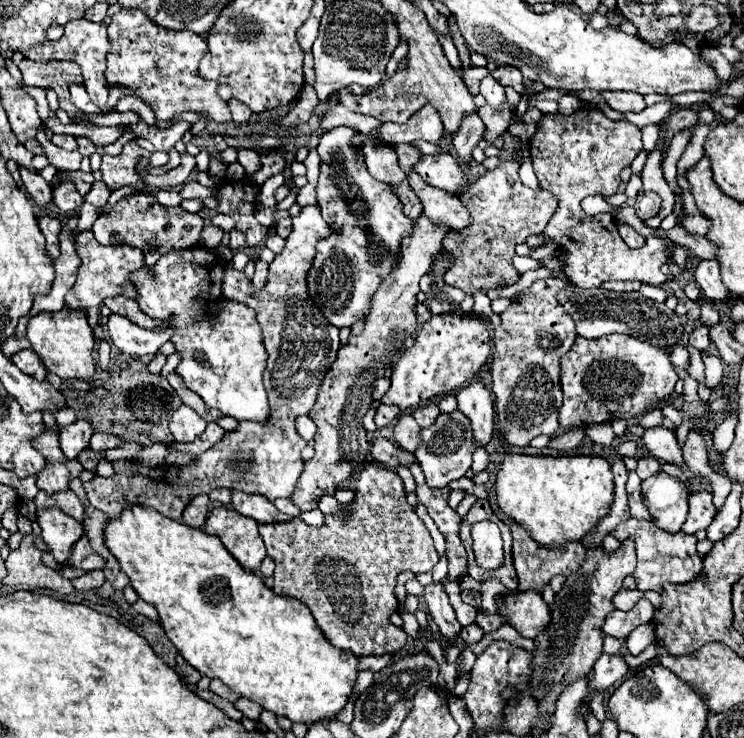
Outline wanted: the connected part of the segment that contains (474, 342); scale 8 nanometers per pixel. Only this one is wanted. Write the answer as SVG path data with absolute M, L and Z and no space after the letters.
M452 313L434 315L420 329L412 349L404 351L394 365L390 391L382 397L382 403L398 405L402 411L414 409L434 395L446 395L472 381L474 373L486 363L490 355L490 331L480 319L460 317Z

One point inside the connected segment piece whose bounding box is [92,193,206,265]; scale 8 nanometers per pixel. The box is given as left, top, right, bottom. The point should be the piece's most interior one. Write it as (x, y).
(138, 219)

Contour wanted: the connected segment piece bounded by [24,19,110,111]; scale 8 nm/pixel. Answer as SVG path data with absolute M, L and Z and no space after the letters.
M76 19L70 21L64 27L64 35L58 41L48 41L44 47L38 45L36 49L30 49L24 53L26 59L34 59L34 61L52 61L52 59L66 59L66 61L74 61L80 65L82 75L84 75L84 85L86 91L92 99L92 103L96 103L98 107L102 107L106 111L106 99L108 99L108 85L104 81L104 71L106 71L106 57L108 57L108 49L110 49L110 39L106 33L108 25L106 23L92 23L88 19Z

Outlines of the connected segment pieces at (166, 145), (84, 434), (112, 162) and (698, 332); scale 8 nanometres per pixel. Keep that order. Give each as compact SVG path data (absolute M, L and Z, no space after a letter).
M140 121L138 125L130 125L130 131L134 135L140 135L144 139L148 139L158 151L170 151L176 141L182 139L182 135L190 129L190 123L188 121L180 121L180 123L174 123L170 129L158 129L158 127L150 127L148 123Z
M76 419L74 423L66 425L60 431L60 447L62 447L64 455L66 457L78 457L78 453L82 449L86 449L92 433L94 433L92 423L86 419Z
M136 151L134 153L120 153L116 157L102 157L102 181L108 185L110 191L120 187L134 187L138 191L146 189L146 183L136 173Z
M700 325L700 327L696 327L692 333L690 333L690 339L688 339L688 343L692 345L692 347L696 347L698 351L704 351L704 349L708 349L708 345L710 345L710 335L708 335L708 327L706 325Z

